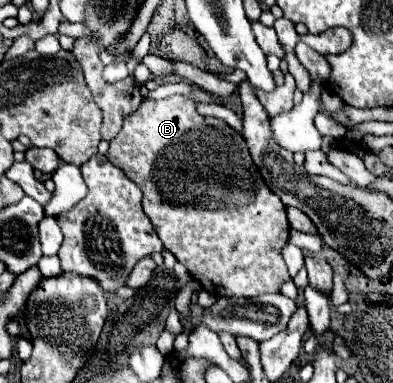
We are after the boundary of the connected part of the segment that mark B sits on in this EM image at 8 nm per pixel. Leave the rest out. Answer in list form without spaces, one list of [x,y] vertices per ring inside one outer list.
[[[185,96],[163,100],[143,100],[137,112],[129,114],[121,132],[111,140],[107,158],[125,172],[143,192],[143,210],[153,222],[163,246],[189,270],[189,274],[213,296],[277,294],[291,280],[281,258],[281,248],[289,240],[285,206],[265,184],[255,168],[247,144],[239,132],[223,120],[197,114]]]

